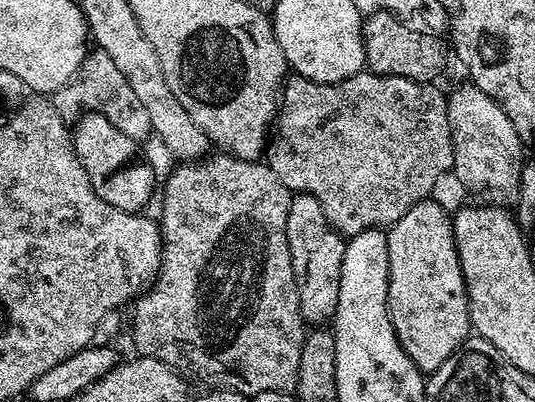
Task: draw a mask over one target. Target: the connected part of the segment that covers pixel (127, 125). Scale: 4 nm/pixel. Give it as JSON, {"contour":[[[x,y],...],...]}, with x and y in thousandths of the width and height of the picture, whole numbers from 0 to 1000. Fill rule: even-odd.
{"contour":[[[185,124],[166,127],[150,157],[142,187],[95,241],[95,254],[129,313],[140,311],[157,281],[181,279],[196,289],[207,308],[221,313],[221,323],[228,323],[236,343],[267,353],[286,336],[280,291],[273,286],[265,254],[258,254],[258,234],[250,234],[243,204],[236,204],[236,184],[228,184],[228,174],[213,164],[213,144],[206,144],[206,134]]]}

